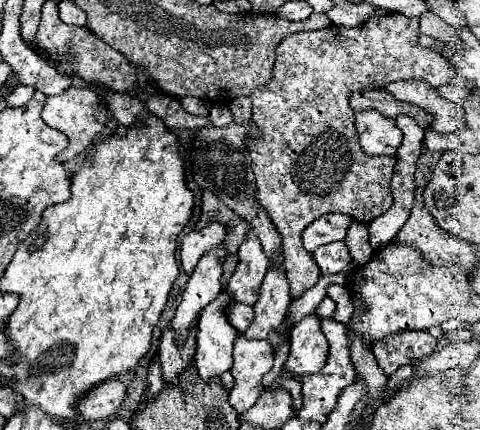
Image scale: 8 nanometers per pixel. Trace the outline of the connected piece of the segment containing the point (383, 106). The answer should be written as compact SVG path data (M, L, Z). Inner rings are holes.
M359 90L349 96L349 106L359 112L367 108L377 108L387 118L397 118L399 114L413 116L421 128L427 128L433 122L433 114L415 104L395 100L387 90Z

